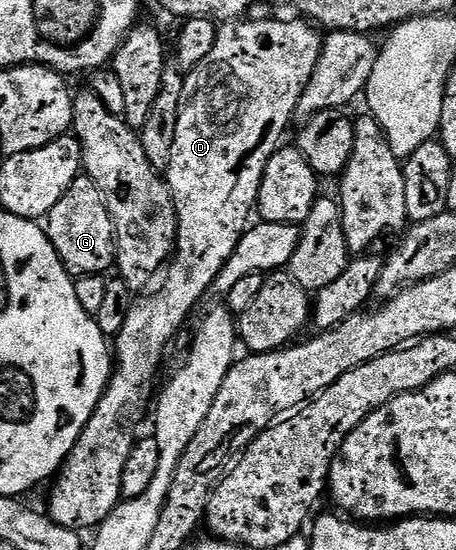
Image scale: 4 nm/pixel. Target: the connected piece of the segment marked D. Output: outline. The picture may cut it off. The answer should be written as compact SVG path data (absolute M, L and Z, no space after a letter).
M255 17L224 22L219 27L217 41L209 57L205 57L201 65L190 68L183 84L184 101L179 110L173 161L169 163L165 172L179 222L175 254L171 256L165 268L163 284L160 285L159 291L153 292L152 295L144 294L139 297L144 299L136 298L132 302L129 317L125 317L121 333L113 339L111 380L103 391L97 409L89 417L81 437L76 441L75 448L54 480L56 483L51 491L49 514L54 523L70 531L86 533L87 530L90 532L98 528L123 499L123 474L131 450L137 442L136 436L131 436L127 426L130 425L131 419L137 418L147 406L147 410L152 406L157 395L155 382L159 379L159 370L163 367L163 358L166 357L171 342L186 325L191 310L205 299L214 279L233 256L243 232L252 222L253 212L259 201L265 165L269 165L269 161L284 142L283 134L286 133L287 126L293 123L298 102L309 85L310 77L313 76L322 53L324 36L319 36L320 32L302 18L251 18Z

